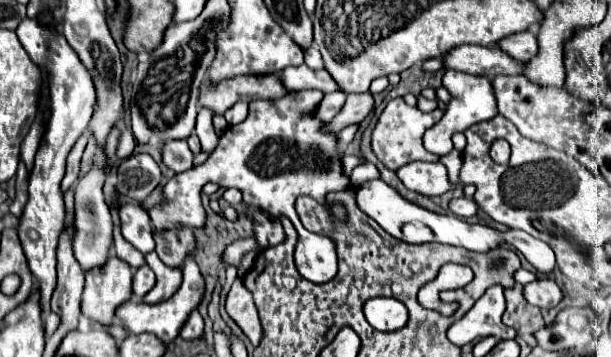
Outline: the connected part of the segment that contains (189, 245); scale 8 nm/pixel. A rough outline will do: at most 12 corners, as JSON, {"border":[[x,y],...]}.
{"border":[[191,229],[155,231],[155,251],[167,267],[183,269],[195,251]]}

